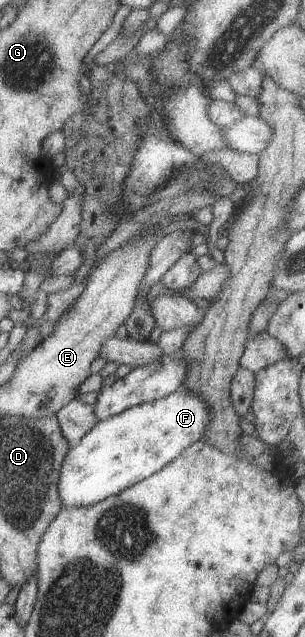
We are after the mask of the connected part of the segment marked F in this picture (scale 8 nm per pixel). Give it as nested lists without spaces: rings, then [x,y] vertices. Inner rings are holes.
[[[181,387],[175,393],[153,403],[139,404],[109,419],[98,420],[77,444],[69,448],[64,457],[58,481],[58,494],[62,505],[68,508],[93,505],[109,496],[116,496],[124,489],[161,471],[184,449],[202,439],[209,418],[210,411],[202,397]]]

